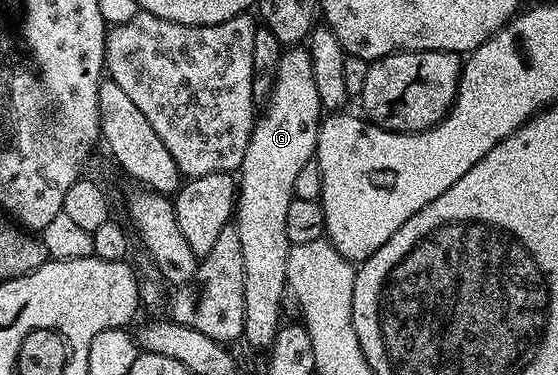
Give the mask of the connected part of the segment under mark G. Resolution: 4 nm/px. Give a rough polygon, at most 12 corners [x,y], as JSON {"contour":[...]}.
{"contour":[[282,54],[239,168],[244,342],[269,349],[291,279],[288,207],[323,108]]}

